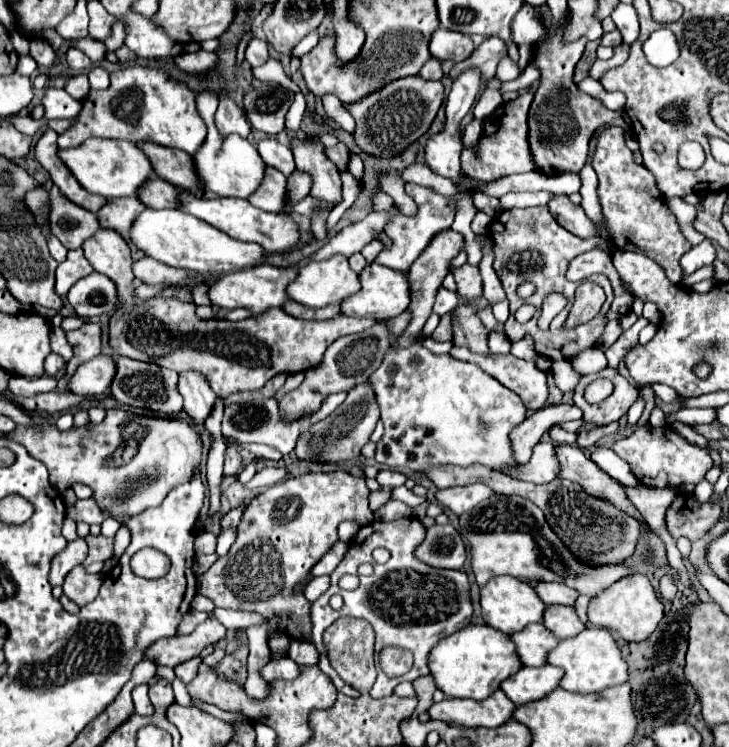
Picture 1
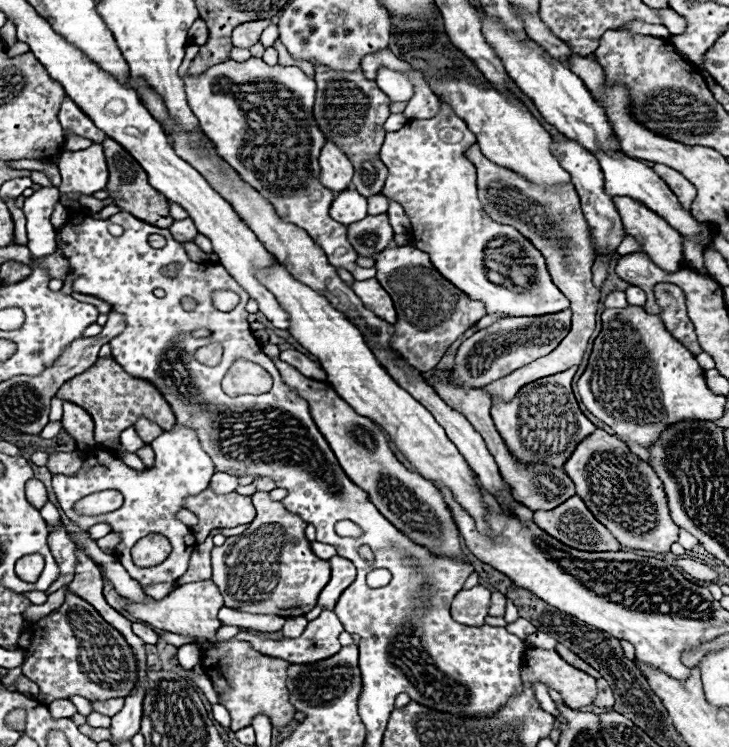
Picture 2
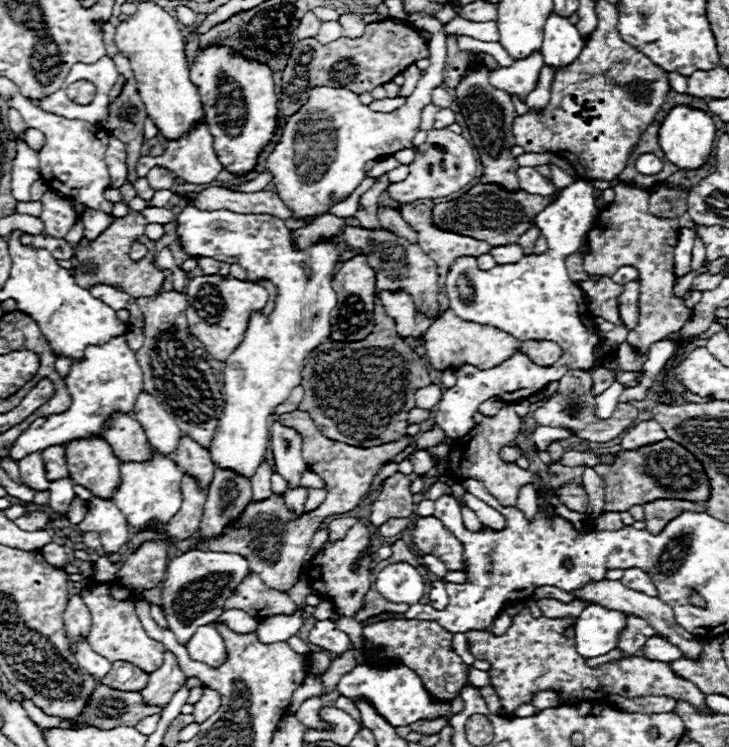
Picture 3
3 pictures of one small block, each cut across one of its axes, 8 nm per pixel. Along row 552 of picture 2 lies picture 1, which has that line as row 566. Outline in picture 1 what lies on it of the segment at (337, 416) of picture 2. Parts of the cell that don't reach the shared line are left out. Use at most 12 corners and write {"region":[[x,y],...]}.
{"region":[[434,524],[416,556],[460,570],[466,544],[452,524]]}

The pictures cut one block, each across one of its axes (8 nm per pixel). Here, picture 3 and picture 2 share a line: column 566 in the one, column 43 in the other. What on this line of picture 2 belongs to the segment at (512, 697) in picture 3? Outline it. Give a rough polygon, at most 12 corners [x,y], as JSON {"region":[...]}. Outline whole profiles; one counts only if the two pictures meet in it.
{"region":[[68,590],[32,624],[38,700],[126,698],[136,658]]}

